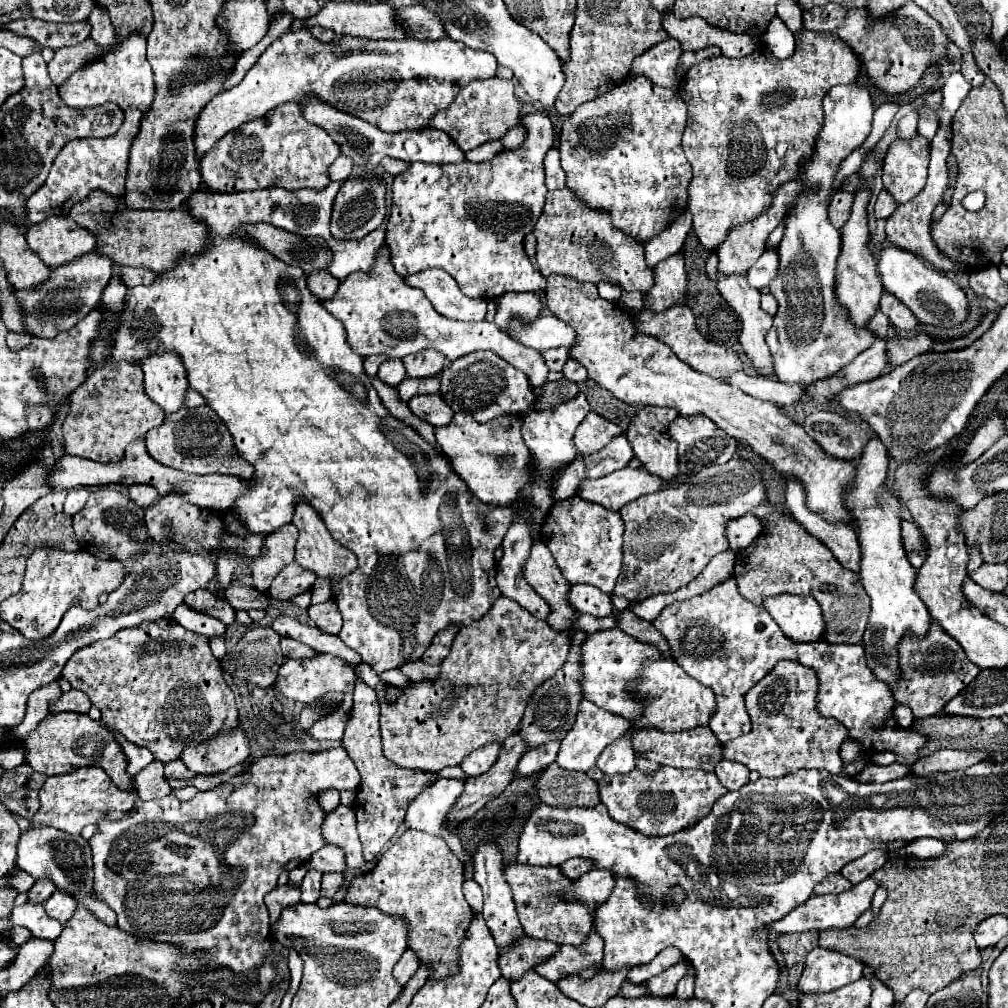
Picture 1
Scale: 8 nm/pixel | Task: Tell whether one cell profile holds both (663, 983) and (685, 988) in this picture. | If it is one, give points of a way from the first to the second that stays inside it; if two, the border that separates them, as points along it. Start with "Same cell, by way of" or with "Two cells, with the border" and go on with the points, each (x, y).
Two cells, with the border (674, 995), (677, 985), (679, 984), (679, 981), (686, 975), (687, 962)

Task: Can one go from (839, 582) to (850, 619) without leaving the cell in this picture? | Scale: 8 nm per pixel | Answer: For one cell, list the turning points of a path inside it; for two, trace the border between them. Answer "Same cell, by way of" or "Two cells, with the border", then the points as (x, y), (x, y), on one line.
Same cell, by way of (843, 602)

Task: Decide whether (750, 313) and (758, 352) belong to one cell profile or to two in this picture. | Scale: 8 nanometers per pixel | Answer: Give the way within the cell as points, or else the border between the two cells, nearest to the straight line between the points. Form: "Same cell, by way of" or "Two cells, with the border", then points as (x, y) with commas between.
Same cell, by way of (755, 333)

